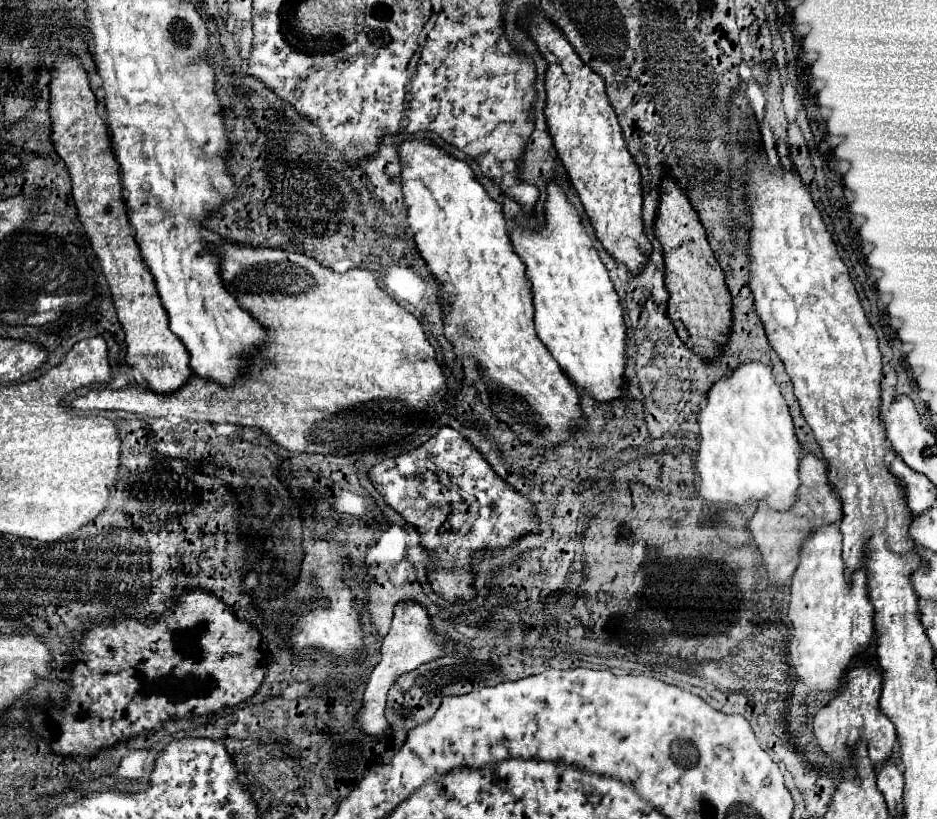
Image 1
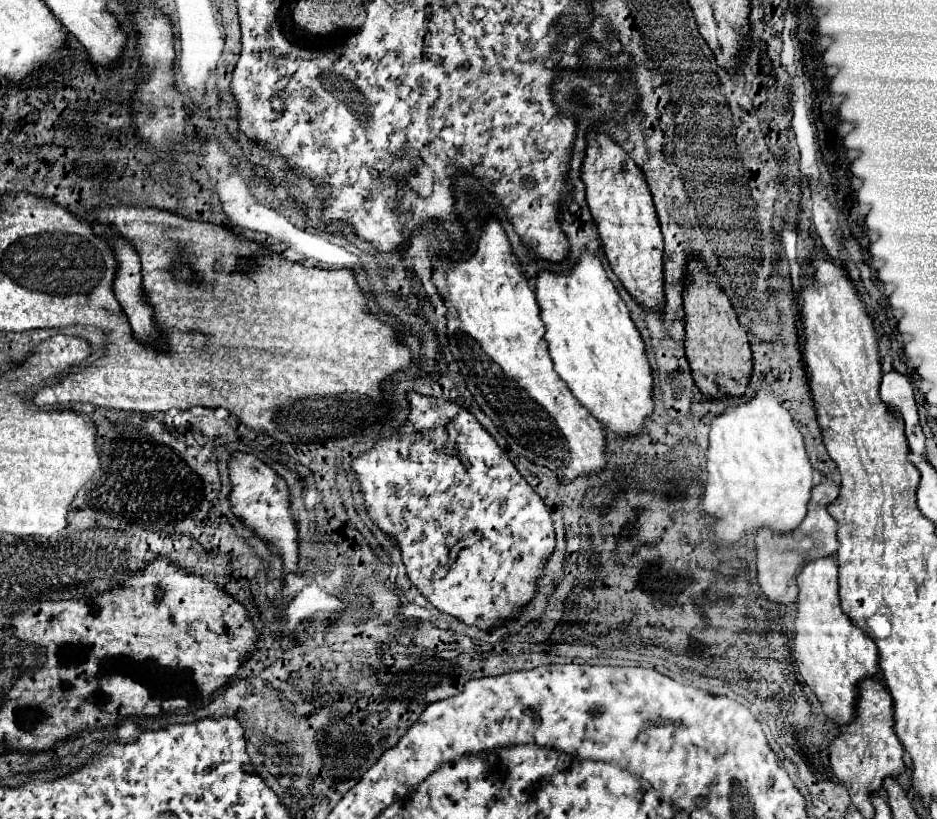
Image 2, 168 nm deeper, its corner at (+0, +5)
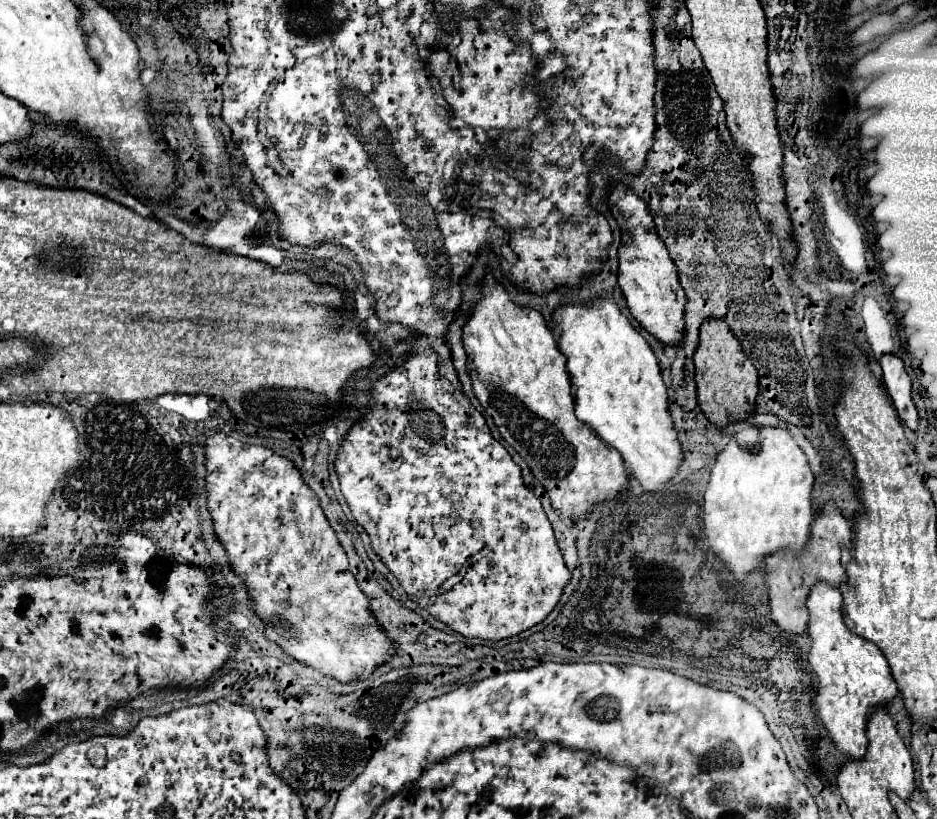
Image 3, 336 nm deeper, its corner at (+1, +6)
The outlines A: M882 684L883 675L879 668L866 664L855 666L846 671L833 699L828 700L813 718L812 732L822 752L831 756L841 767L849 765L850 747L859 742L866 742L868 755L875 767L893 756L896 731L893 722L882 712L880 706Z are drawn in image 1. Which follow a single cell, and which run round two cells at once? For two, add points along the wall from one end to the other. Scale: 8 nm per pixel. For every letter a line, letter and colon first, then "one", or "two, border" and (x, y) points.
A: one

